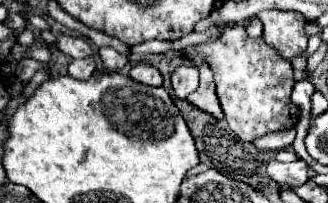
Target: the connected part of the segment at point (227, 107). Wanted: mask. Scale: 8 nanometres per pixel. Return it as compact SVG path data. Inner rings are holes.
M228 26L216 40L194 46L194 56L214 72L218 102L230 130L240 142L250 142L268 132L292 128L298 122L300 110L290 100L294 86L292 64L262 38L250 38L242 26Z

